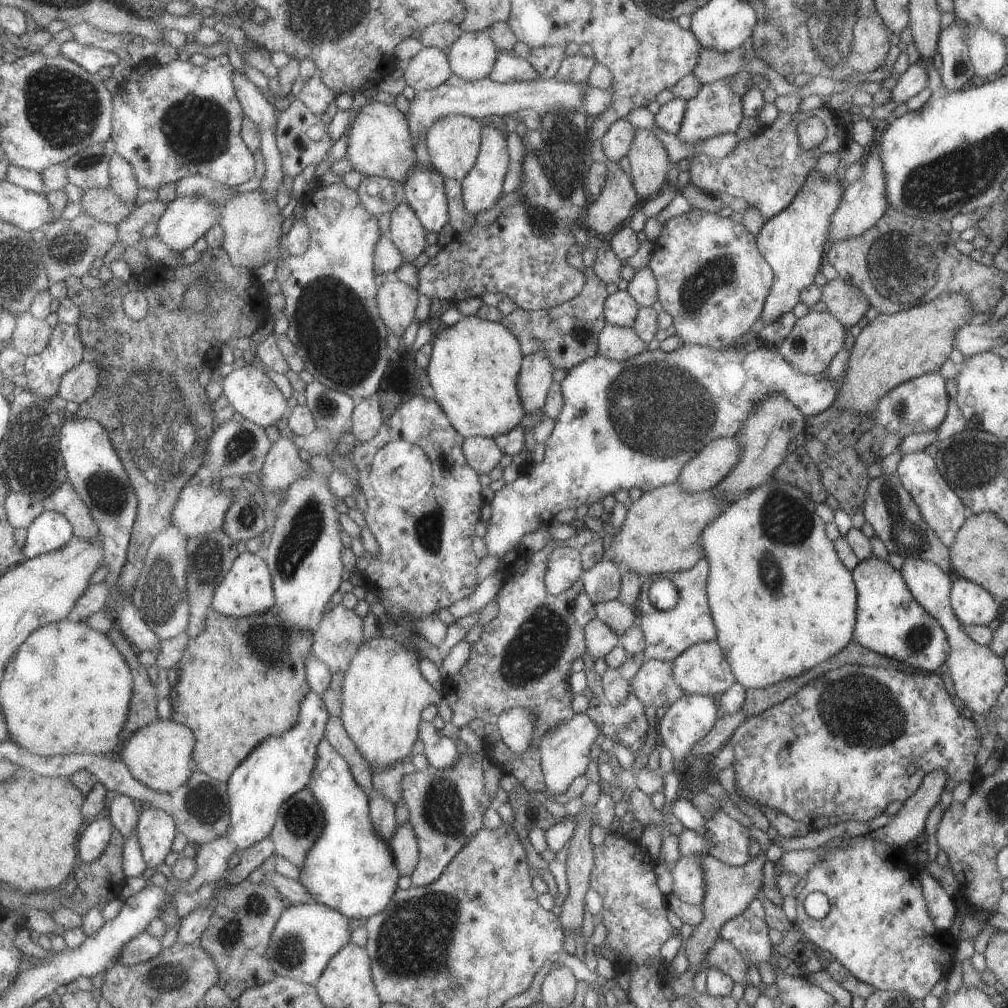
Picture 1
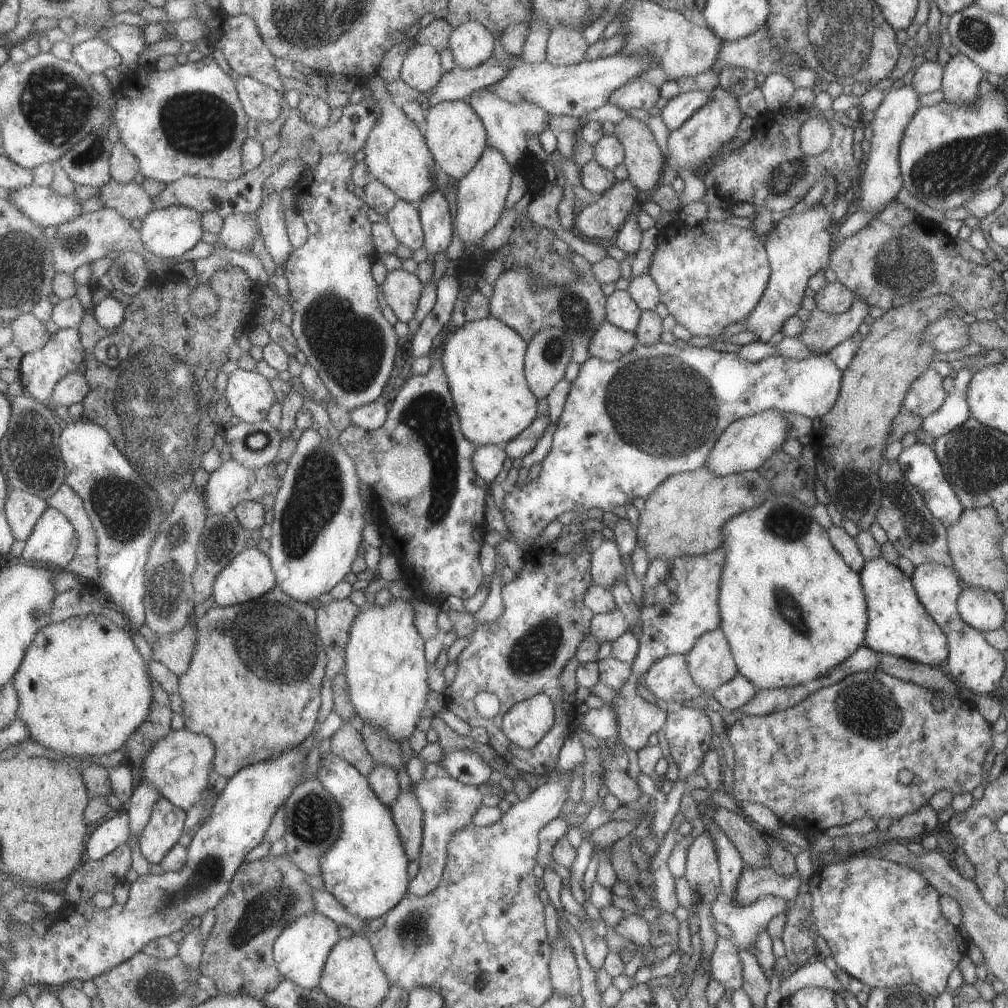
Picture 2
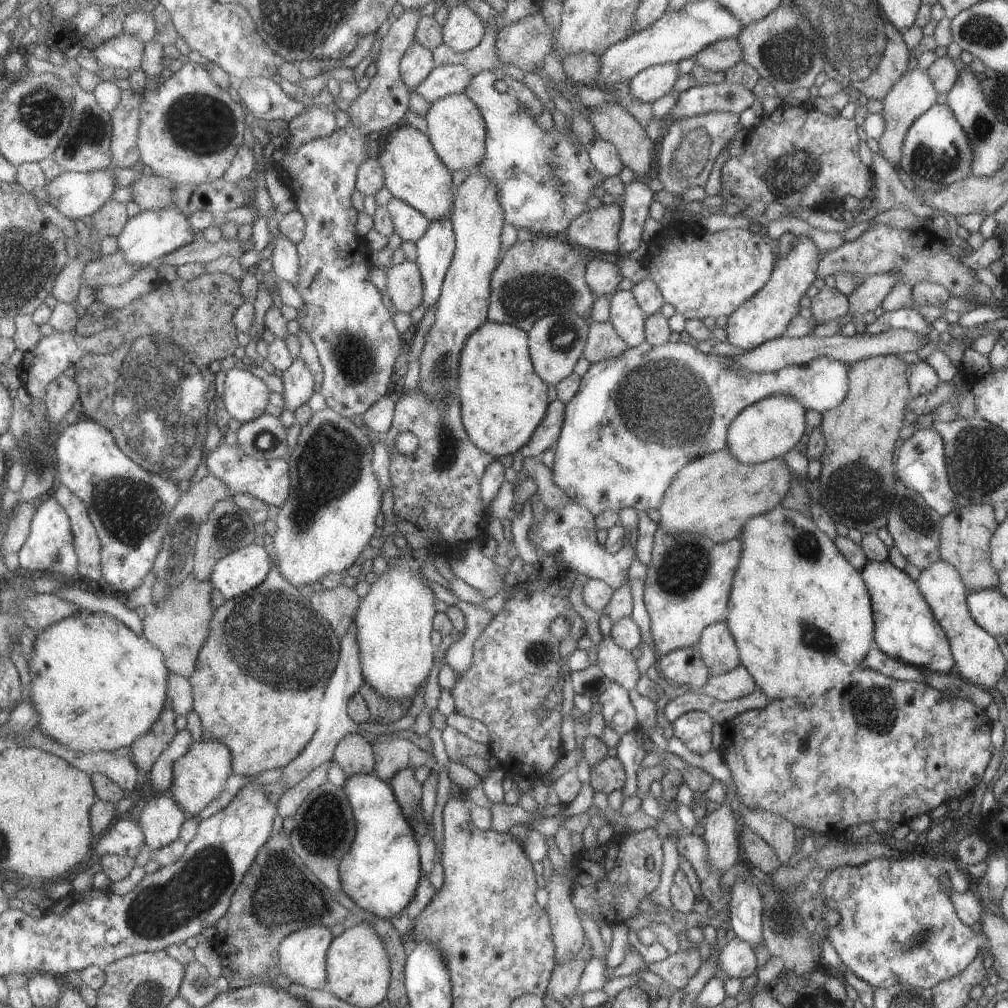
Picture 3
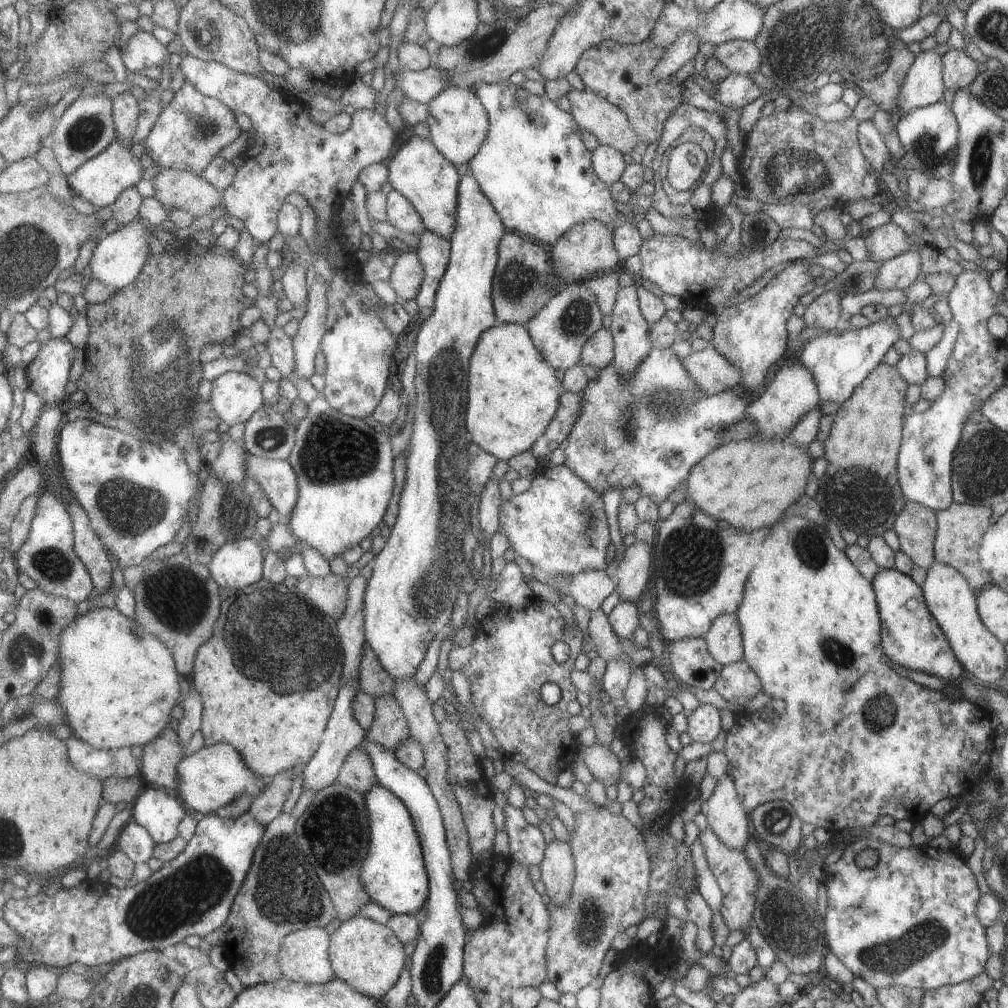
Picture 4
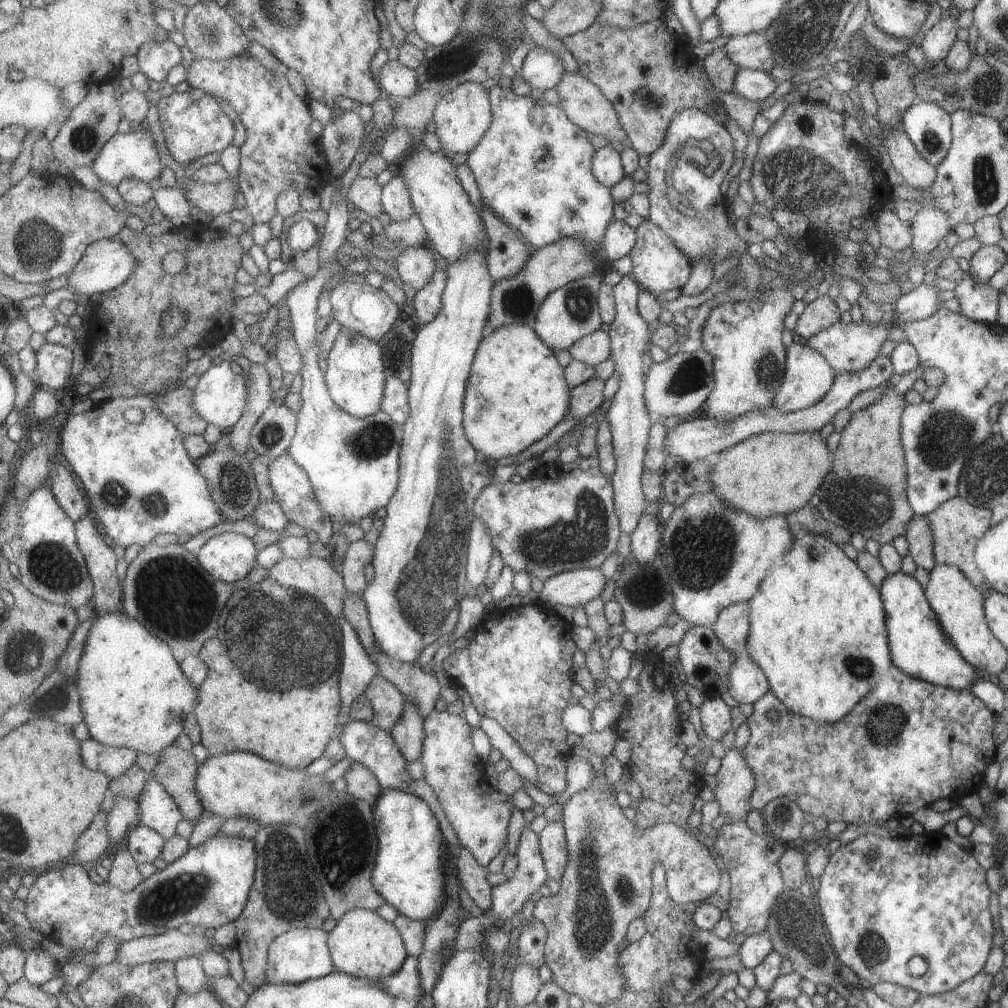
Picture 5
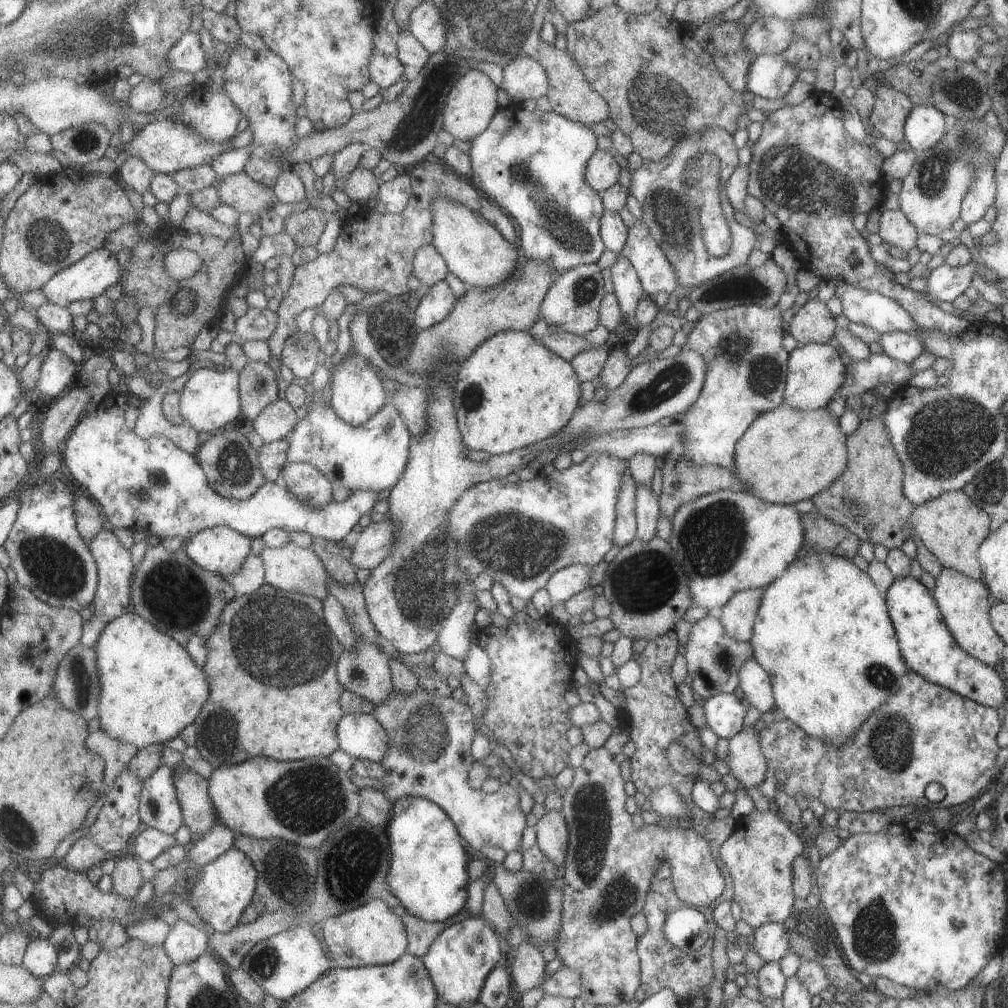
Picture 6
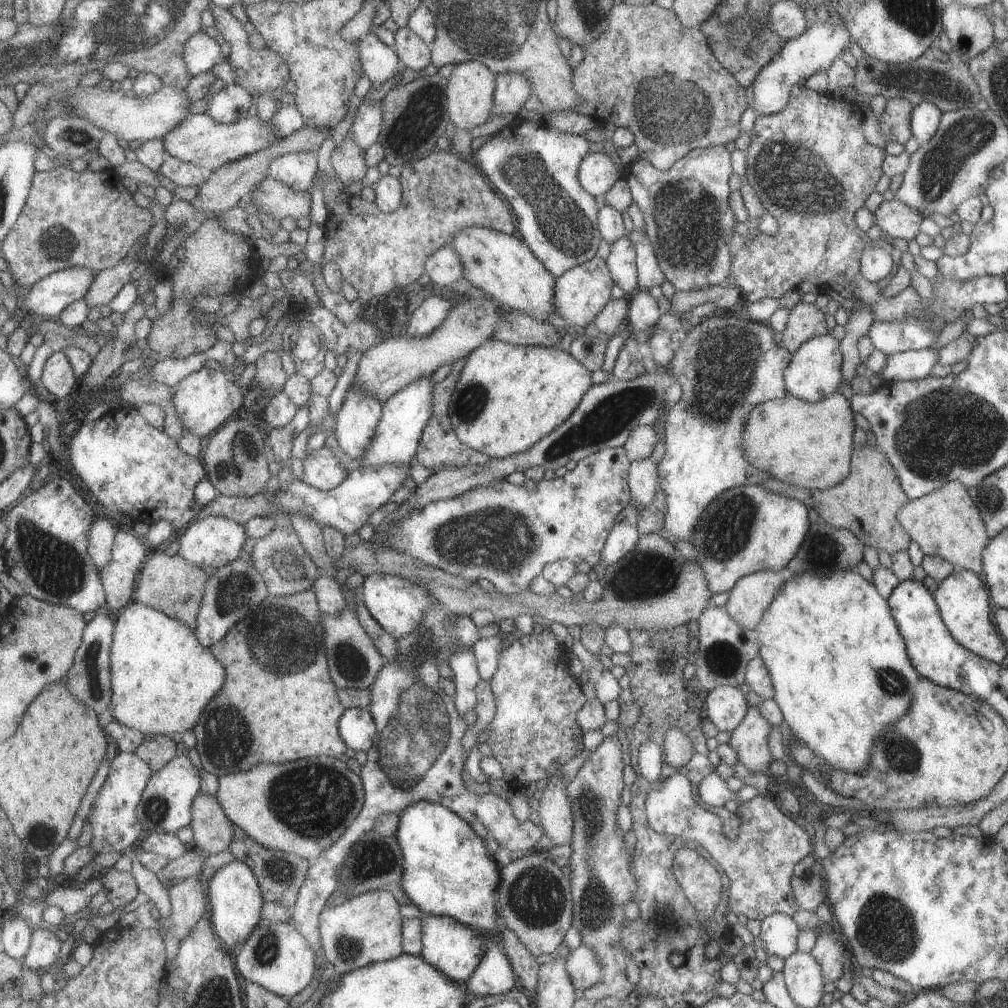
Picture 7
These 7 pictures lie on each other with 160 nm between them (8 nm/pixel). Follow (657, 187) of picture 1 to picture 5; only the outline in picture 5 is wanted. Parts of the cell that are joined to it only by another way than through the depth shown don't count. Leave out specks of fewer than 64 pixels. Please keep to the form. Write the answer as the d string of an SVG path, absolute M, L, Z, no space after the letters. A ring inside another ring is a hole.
M563 70L563 76L554 90L559 96L558 105L570 122L573 122L581 130L585 130L589 136L602 136L608 143L613 140L621 143L621 140L625 140L625 134L619 126L617 112L614 110L613 104L593 82L589 82L579 72L569 73Z

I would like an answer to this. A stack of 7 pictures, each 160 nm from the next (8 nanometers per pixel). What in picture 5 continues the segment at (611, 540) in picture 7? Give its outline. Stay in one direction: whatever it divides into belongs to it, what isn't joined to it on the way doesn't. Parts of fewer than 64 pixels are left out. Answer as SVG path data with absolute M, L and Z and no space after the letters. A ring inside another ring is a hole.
M631 275L622 276L611 290L615 313L607 334L610 340L610 358L614 364L614 373L619 376L617 378L619 389L615 392L605 416L609 422L614 453L615 471L611 476L614 513L619 518L620 533L630 536L647 504L643 497L640 477L643 473L643 460L648 445L648 432L652 425L643 400L643 380L652 362L647 352L651 333L643 318L638 314L637 300L641 287L631 278Z

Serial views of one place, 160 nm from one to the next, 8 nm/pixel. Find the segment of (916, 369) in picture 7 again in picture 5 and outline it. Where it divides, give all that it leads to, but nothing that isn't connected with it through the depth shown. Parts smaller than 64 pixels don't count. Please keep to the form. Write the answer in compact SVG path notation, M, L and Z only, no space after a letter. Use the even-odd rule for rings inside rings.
M878 355L877 358L871 360L871 364L867 368L861 368L857 372L841 372L841 374L835 375L827 394L809 408L789 413L779 412L772 407L761 408L761 410L741 414L739 418L733 418L729 422L719 422L715 418L709 420L703 416L693 417L666 431L661 450L665 455L675 456L687 463L715 457L720 451L728 450L741 440L747 439L753 434L761 434L761 432L818 432L825 424L832 421L839 410L847 408L847 404L850 404L853 396L859 392L885 385L892 374L894 373L891 360L887 356Z

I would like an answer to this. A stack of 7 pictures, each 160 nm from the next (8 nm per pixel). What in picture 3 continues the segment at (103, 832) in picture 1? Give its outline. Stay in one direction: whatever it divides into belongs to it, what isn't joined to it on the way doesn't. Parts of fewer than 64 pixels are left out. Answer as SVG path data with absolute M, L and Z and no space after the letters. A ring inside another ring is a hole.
M119 820L107 833L96 838L93 860L98 861L105 854L137 859L145 843L146 835L138 821Z

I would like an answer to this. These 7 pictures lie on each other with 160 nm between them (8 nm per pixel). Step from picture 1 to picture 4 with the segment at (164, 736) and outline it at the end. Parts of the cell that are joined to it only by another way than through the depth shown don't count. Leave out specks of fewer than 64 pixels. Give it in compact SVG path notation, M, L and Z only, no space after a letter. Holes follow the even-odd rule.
M225 742L215 746L206 745L195 753L188 753L187 758L177 766L179 772L179 792L178 796L185 803L190 811L197 811L204 815L215 813L233 800L247 792L257 797L267 790L269 784L263 784L259 774L255 774L243 754Z

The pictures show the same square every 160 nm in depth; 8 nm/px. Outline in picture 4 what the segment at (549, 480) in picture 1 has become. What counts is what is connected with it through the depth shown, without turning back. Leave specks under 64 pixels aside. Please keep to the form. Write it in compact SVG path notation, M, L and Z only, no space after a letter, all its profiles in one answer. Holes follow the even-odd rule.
M886 316L883 321L868 324L863 328L846 325L846 330L838 335L821 335L805 340L798 360L803 368L811 372L819 401L842 404L851 397L855 386L859 386L865 380L865 376L881 363L885 352L899 339L894 321L895 318ZM652 347L639 366L627 376L621 376L611 364L599 369L598 373L597 378L589 381L582 391L583 404L579 406L579 418L573 422L565 448L561 448L565 455L564 464L571 470L571 474L587 482L587 486L591 486L591 490L597 494L602 494L605 488L625 490L635 484L641 496L649 496L651 502L657 505L667 499L671 490L679 486L679 482L688 478L690 469L703 456L723 444L719 434L733 422L739 422L752 399L739 386L721 390L711 396L701 394L671 348L659 350Z

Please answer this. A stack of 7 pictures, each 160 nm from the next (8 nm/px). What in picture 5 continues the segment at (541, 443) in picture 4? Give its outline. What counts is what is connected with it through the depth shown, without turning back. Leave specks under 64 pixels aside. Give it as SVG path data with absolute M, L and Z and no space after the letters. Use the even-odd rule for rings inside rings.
M591 379L583 385L570 388L570 405L566 418L582 420L598 410L604 402L604 385L605 382L601 379Z

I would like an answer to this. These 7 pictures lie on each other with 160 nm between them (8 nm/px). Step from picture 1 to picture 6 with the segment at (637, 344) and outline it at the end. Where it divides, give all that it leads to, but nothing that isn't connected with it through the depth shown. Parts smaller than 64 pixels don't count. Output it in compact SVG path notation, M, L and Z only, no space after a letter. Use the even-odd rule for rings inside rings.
M545 320L535 322L527 332L533 334L543 346L553 350L555 355L566 359L567 362L570 362L575 354L579 354L579 352L583 352L583 350L587 350L587 348L592 346L583 338L583 335L573 335L560 330L550 330L549 324Z

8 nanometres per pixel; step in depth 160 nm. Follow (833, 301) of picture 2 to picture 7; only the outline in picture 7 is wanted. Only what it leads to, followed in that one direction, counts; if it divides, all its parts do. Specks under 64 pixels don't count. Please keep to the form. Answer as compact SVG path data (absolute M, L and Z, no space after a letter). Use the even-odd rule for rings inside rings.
M795 302L789 307L789 315L780 343L783 350L793 355L805 340L813 336L826 335L827 328L823 315L824 312L821 312L813 303Z

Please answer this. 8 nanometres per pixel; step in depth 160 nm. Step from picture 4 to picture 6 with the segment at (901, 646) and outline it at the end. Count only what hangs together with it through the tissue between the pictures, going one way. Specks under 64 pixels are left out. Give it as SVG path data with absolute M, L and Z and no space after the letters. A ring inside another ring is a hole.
M910 576L893 580L891 586L884 596L887 613L897 636L897 644L899 644L899 652L907 664L907 668L915 674L919 674L921 678L928 682L943 686L963 698L967 698L972 702L977 702L985 707L997 709L1003 706L1003 702L1007 699L1003 682L999 674L991 666L987 666L983 662L976 660L973 656L966 654L955 643L951 637L947 626L943 623L943 618L933 601L931 591L927 590L919 580L915 580Z

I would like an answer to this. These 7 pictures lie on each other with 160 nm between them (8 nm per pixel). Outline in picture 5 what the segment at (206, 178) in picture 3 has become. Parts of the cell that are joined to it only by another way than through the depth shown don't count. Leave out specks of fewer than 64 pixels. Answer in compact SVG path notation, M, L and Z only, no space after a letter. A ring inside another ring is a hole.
M189 88L185 93L165 96L157 106L168 151L181 166L205 158L213 152L221 154L235 140L235 124L225 114L220 100L199 88Z

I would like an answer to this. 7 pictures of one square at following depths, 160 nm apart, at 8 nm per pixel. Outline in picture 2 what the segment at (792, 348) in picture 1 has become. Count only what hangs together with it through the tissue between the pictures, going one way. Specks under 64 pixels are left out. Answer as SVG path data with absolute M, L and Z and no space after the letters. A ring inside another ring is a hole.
M856 296L853 304L839 315L815 308L802 322L801 332L796 337L810 350L810 356L828 356L831 348L850 338L857 330L868 307L861 297Z

